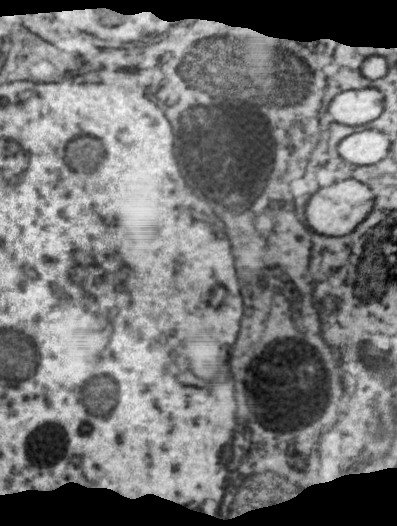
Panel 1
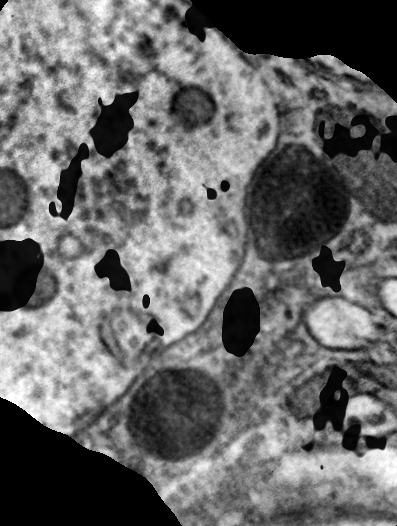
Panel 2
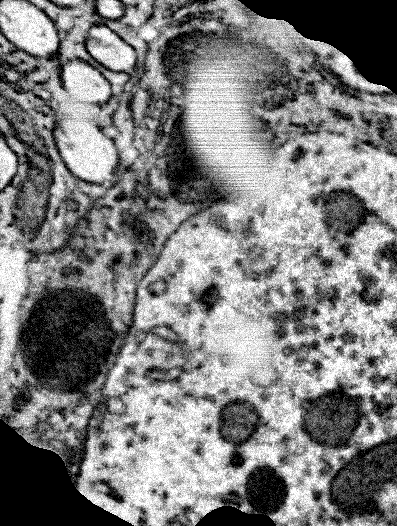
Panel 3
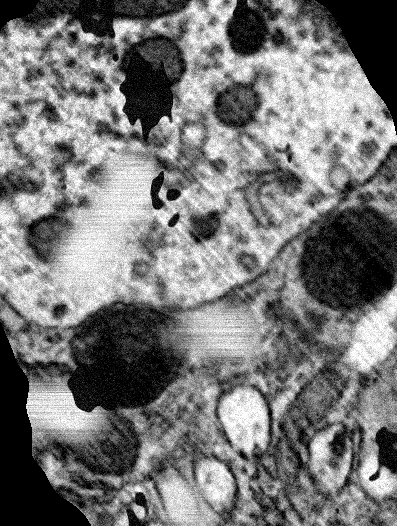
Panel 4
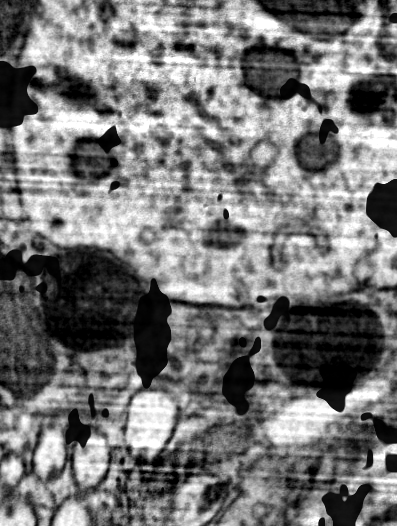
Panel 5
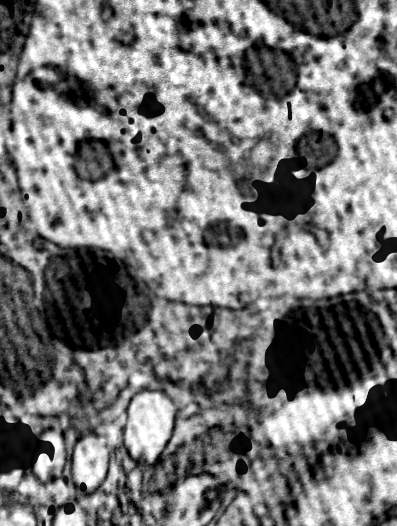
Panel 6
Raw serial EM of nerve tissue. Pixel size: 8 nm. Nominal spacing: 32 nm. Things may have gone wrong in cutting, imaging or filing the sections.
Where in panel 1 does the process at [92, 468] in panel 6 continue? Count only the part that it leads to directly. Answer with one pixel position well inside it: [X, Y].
[367, 147]

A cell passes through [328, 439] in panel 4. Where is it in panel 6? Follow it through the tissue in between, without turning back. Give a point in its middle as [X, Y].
[191, 506]

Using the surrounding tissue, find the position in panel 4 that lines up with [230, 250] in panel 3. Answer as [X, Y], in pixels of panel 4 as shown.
[164, 259]

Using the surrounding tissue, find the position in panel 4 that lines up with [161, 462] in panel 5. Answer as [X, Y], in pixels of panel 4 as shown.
[277, 450]

